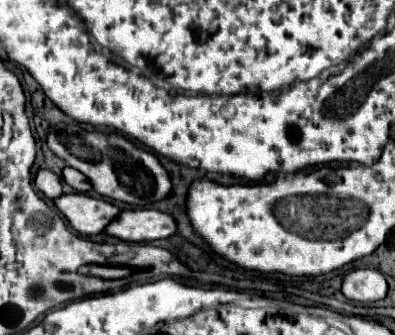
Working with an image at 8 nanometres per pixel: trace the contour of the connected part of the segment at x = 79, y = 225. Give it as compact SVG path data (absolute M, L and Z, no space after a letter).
M62 193L54 205L62 211L68 223L82 235L102 233L104 227L118 217L120 209L104 199L96 199L84 193Z

